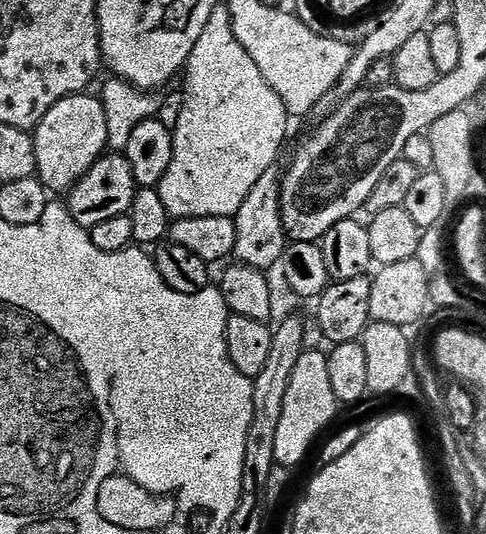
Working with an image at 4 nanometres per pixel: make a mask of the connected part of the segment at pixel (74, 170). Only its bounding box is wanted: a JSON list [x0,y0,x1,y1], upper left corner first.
[32,94,108,194]

